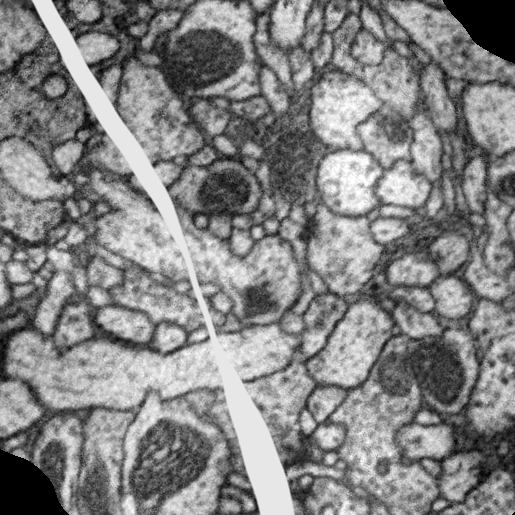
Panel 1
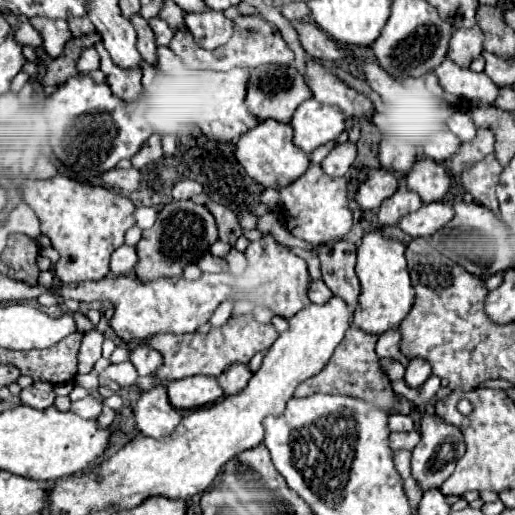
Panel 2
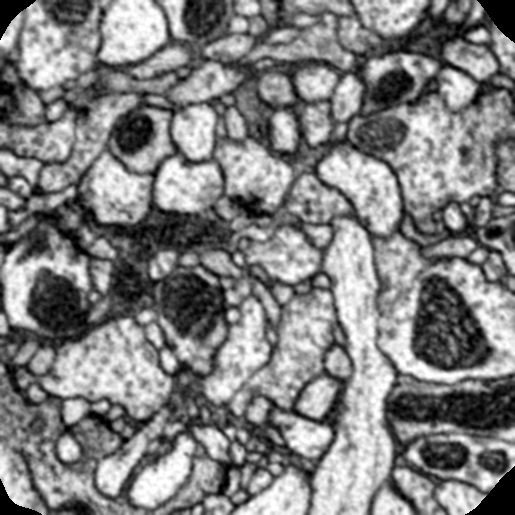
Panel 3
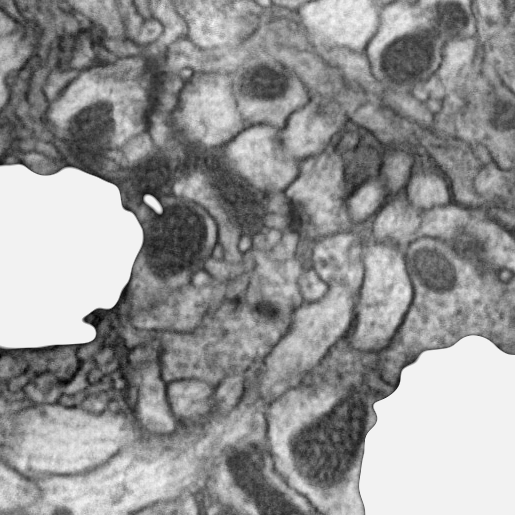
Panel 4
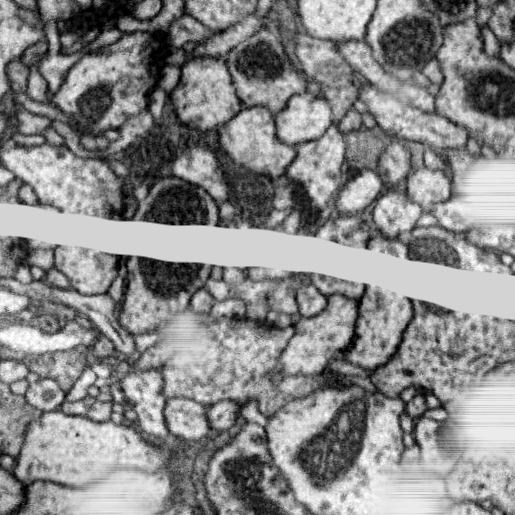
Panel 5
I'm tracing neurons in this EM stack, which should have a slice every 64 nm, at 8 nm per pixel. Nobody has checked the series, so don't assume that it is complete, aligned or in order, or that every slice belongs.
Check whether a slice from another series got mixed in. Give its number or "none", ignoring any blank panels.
none

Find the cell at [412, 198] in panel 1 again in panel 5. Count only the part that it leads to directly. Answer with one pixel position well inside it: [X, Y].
[306, 118]

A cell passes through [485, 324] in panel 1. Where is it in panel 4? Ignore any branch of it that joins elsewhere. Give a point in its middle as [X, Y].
[492, 183]

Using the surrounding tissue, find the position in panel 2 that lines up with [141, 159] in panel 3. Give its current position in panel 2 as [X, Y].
[256, 105]

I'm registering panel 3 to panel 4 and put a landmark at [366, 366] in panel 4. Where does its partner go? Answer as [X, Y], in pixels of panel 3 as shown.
[411, 247]

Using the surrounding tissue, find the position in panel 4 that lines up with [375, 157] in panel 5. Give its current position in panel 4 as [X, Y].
[374, 171]

